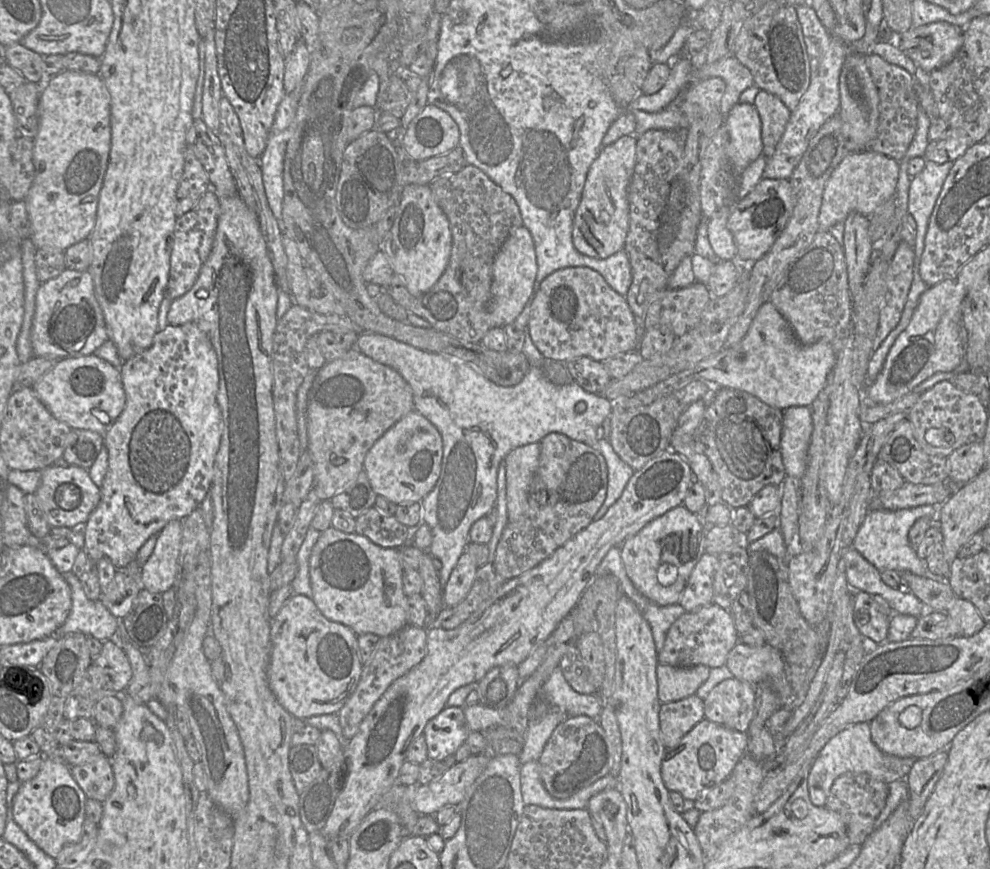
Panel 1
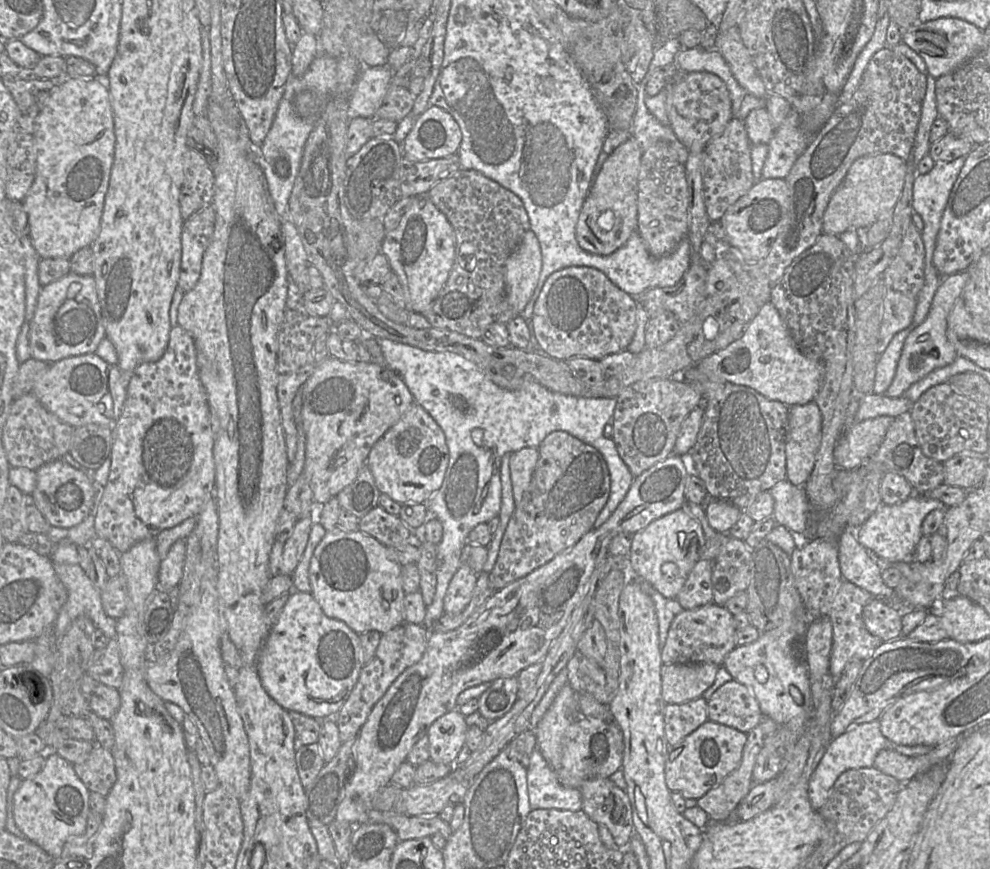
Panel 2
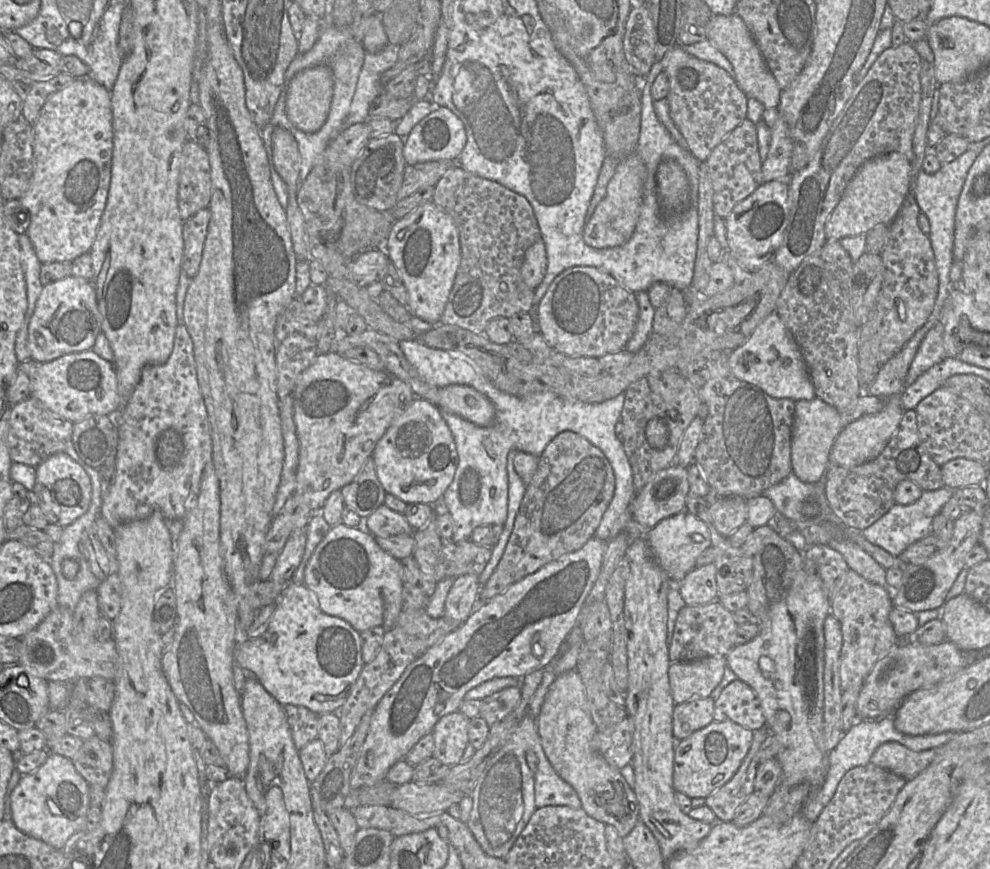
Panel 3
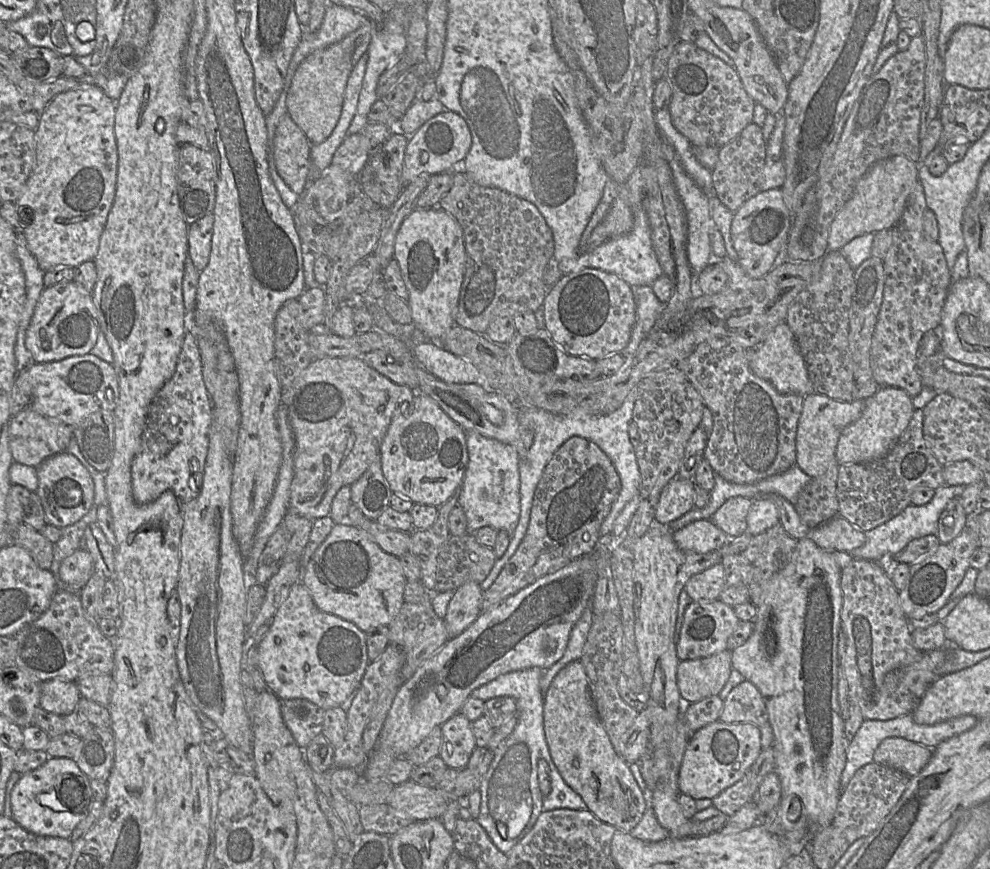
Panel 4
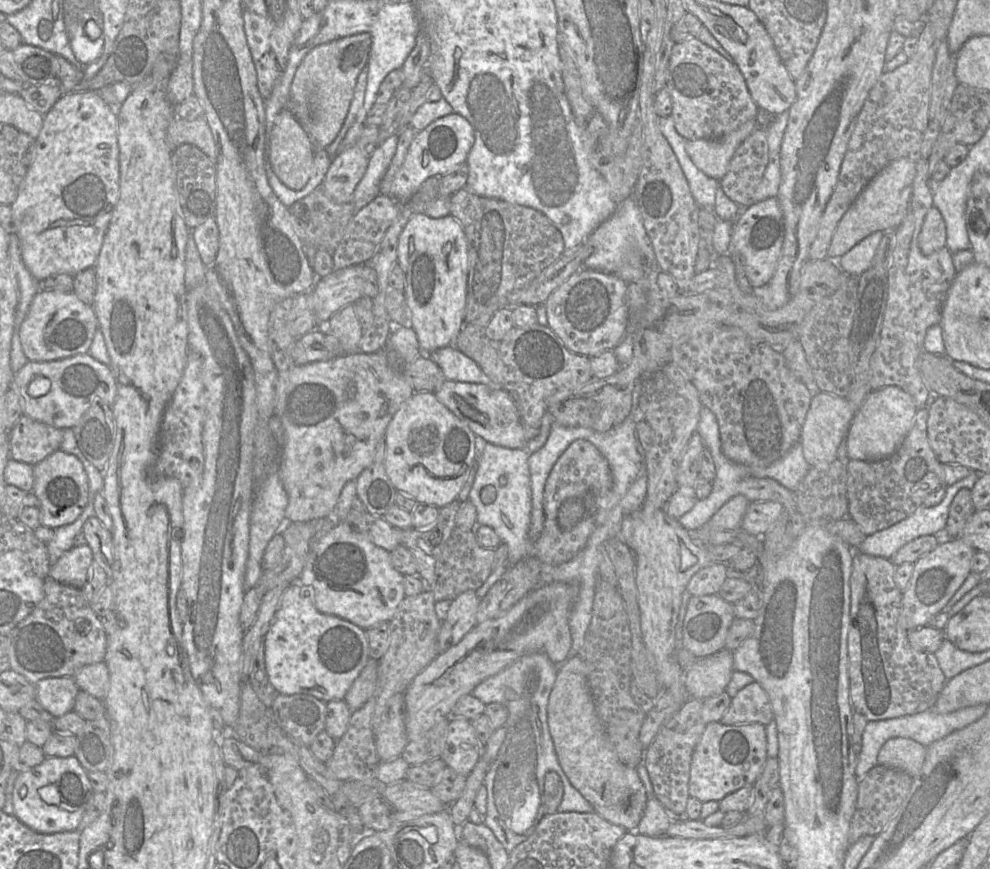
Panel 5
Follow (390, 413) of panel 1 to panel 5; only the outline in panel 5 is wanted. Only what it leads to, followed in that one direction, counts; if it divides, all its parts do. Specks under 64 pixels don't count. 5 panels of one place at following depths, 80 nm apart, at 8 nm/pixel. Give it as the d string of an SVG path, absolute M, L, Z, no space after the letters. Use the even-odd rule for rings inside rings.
M394 327L386 345L374 353L342 354L330 360L295 365L280 372L275 381L274 414L281 421L284 446L280 457L280 479L288 496L285 516L291 522L326 520L334 515L344 485L356 480L375 455L376 446L384 437L386 428L401 405L414 393L403 374L403 366L420 354L414 329Z

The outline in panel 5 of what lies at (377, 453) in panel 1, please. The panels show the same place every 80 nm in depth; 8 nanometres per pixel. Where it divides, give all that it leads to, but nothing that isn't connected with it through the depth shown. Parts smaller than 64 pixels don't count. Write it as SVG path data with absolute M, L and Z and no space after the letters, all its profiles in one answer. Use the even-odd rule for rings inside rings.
M415 392L395 413L388 424L385 470L397 491L407 494L419 504L442 508L457 499L470 473L475 468L478 450L476 435L469 426L443 405L433 392Z

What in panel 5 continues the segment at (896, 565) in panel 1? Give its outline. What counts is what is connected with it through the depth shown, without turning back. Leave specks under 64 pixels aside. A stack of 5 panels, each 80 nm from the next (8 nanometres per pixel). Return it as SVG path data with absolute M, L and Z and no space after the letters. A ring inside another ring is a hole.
M960 481L945 487L945 496L936 506L919 507L906 519L871 535L859 545L863 554L891 559L908 542L925 535L941 536L945 530L950 504L956 494L966 488Z

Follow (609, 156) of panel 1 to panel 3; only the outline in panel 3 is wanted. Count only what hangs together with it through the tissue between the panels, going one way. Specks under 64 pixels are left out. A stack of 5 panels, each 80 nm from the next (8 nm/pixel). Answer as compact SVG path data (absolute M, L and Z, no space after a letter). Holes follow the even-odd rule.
M636 153L618 161L606 194L583 228L583 241L595 249L620 246L632 236L638 222L645 180L645 165Z

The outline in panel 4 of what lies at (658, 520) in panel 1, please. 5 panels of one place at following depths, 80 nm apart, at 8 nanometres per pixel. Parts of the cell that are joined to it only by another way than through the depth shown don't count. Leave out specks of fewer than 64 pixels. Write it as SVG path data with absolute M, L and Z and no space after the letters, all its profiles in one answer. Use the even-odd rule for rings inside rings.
M711 520L694 521L672 531L672 536L681 550L701 554L718 550L731 539Z

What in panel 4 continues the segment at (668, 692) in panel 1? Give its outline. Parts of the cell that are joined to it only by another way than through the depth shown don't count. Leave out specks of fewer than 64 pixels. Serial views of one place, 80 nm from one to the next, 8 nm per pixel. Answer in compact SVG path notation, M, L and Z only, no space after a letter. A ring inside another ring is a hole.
M731 651L680 661L677 667L677 686L684 704L719 695L732 670Z

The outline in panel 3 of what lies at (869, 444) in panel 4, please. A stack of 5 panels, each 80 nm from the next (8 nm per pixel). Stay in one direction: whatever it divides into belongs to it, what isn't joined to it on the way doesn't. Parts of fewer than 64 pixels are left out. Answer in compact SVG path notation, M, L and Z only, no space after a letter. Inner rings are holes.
M893 395L886 399L883 409L878 413L865 415L848 424L842 429L833 444L830 453L831 465L851 468L876 458L897 430L904 411L899 395Z

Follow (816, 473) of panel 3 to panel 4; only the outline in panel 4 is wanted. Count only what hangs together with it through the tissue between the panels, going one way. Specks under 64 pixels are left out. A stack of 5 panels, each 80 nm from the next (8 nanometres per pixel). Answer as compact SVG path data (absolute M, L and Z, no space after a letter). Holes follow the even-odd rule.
M816 391L805 396L797 427L795 465L811 478L823 475L836 461L835 451L841 432L860 417L864 406L865 400L839 401Z

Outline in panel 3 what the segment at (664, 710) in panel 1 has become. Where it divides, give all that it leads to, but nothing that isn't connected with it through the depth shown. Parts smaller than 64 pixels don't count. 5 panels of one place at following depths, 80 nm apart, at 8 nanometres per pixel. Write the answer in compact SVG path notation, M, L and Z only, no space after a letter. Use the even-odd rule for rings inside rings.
M711 697L676 704L673 710L672 732L676 741L681 741L693 732L714 721L715 700Z

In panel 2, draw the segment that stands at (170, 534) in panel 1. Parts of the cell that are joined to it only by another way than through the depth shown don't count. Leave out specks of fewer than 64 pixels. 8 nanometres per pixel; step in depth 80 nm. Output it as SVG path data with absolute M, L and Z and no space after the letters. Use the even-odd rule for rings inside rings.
M178 540L171 546L160 564L157 590L169 592L178 586L183 575L185 553L185 540Z

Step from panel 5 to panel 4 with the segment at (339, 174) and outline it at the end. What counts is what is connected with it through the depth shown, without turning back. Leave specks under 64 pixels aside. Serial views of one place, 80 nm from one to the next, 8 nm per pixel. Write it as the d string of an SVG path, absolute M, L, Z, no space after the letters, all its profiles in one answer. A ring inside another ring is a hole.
M361 133L347 135L335 151L329 166L339 168L350 176L357 176L371 150Z

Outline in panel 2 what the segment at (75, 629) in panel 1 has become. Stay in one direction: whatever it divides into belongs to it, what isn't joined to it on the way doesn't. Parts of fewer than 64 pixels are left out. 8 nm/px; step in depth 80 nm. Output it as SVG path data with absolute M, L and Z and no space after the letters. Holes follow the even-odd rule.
M53 563L53 566L68 594L67 601L51 629L53 633L58 637L63 636L76 618L86 616L108 639L116 638L117 620L105 613L101 590L94 586L79 563L73 565Z

